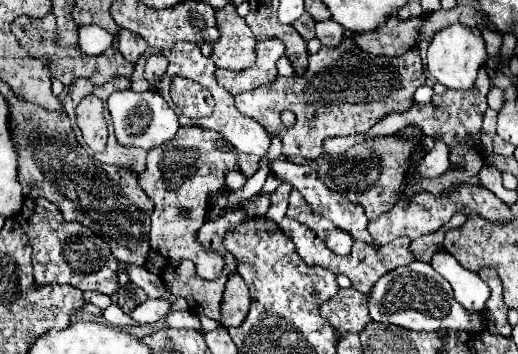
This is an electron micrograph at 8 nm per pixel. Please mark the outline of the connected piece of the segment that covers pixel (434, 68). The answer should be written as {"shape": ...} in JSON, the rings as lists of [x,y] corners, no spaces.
{"shape":[[[452,24],[430,40],[428,44],[428,54],[426,54],[426,68],[432,78],[436,78],[440,84],[452,90],[468,90],[474,88],[478,68],[488,60],[486,48],[484,48],[484,38],[478,28],[468,28],[464,24]]]}

